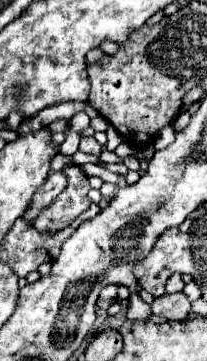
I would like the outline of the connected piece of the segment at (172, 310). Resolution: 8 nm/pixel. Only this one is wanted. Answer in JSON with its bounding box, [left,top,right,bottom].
[152,292,190,320]

